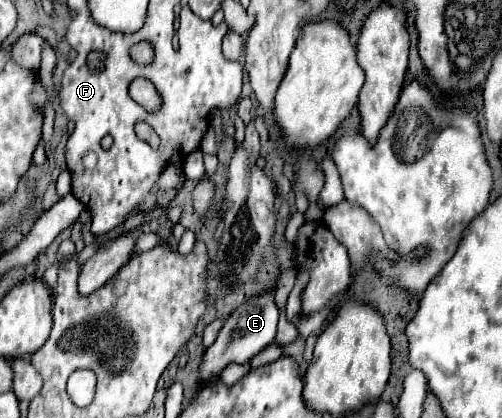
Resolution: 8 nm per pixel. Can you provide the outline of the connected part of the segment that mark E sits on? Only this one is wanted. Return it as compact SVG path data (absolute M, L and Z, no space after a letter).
M267 291L259 297L249 299L247 303L243 303L239 309L235 309L231 313L231 317L225 321L223 329L219 331L215 343L211 347L207 347L201 367L199 367L199 377L201 381L209 381L221 375L221 371L229 365L229 363L247 363L251 361L259 351L263 351L267 345L273 343L275 335L277 335L277 321L279 321L279 309L275 307L273 301L273 291Z

